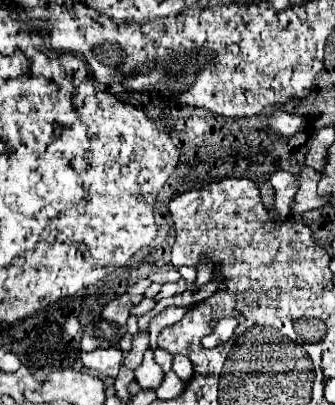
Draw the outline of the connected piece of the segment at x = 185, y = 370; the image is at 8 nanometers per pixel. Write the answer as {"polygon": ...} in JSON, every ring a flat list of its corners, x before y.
{"polygon":[[175,356,175,360,173,360,173,372,183,380,183,382,187,382,187,380,191,380,191,376,193,376,193,364,191,364,191,360,187,358,187,356]]}

